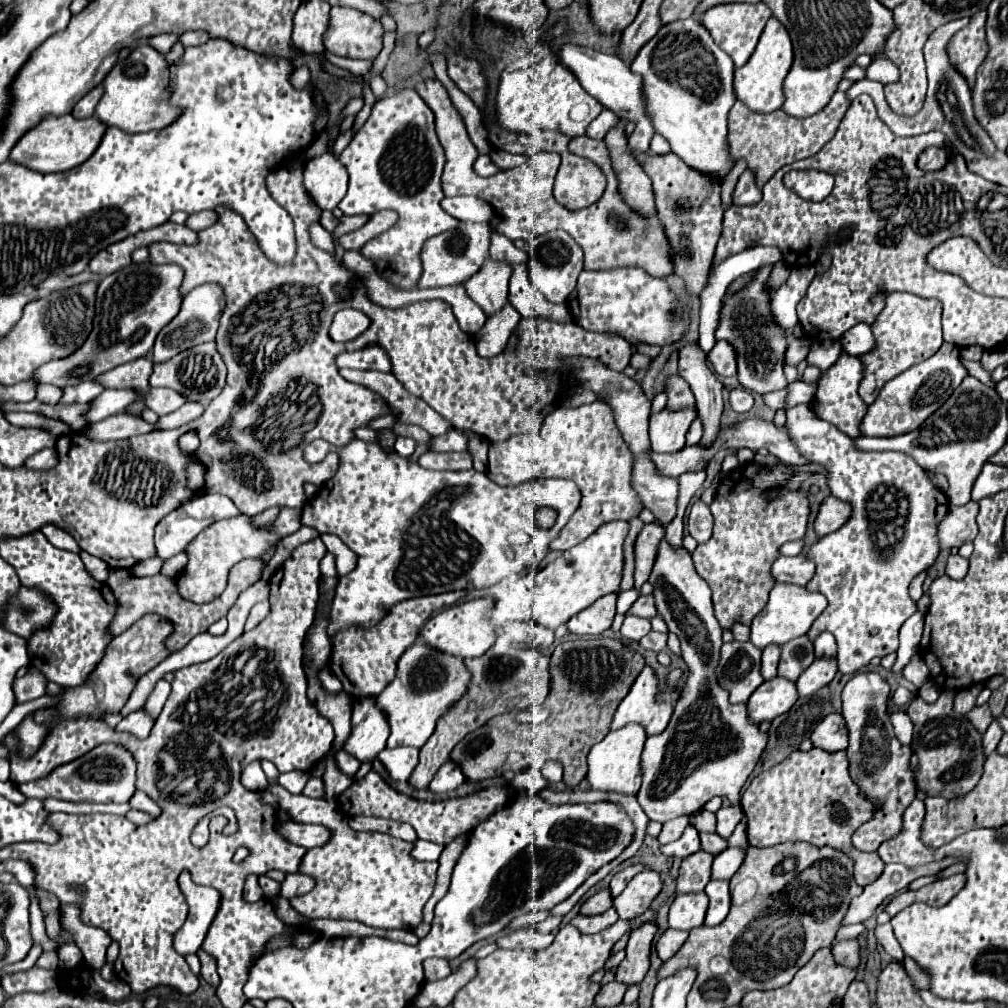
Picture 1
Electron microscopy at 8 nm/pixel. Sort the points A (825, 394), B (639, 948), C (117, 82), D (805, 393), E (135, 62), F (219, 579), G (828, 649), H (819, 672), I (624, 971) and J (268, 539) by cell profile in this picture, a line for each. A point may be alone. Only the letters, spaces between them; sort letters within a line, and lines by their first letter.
A
B I
C E
D
F J
G
H

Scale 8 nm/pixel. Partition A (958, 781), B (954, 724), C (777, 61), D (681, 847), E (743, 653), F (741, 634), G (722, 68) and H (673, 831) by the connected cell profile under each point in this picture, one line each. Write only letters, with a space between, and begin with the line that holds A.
A B
C
D
E
F
G
H

